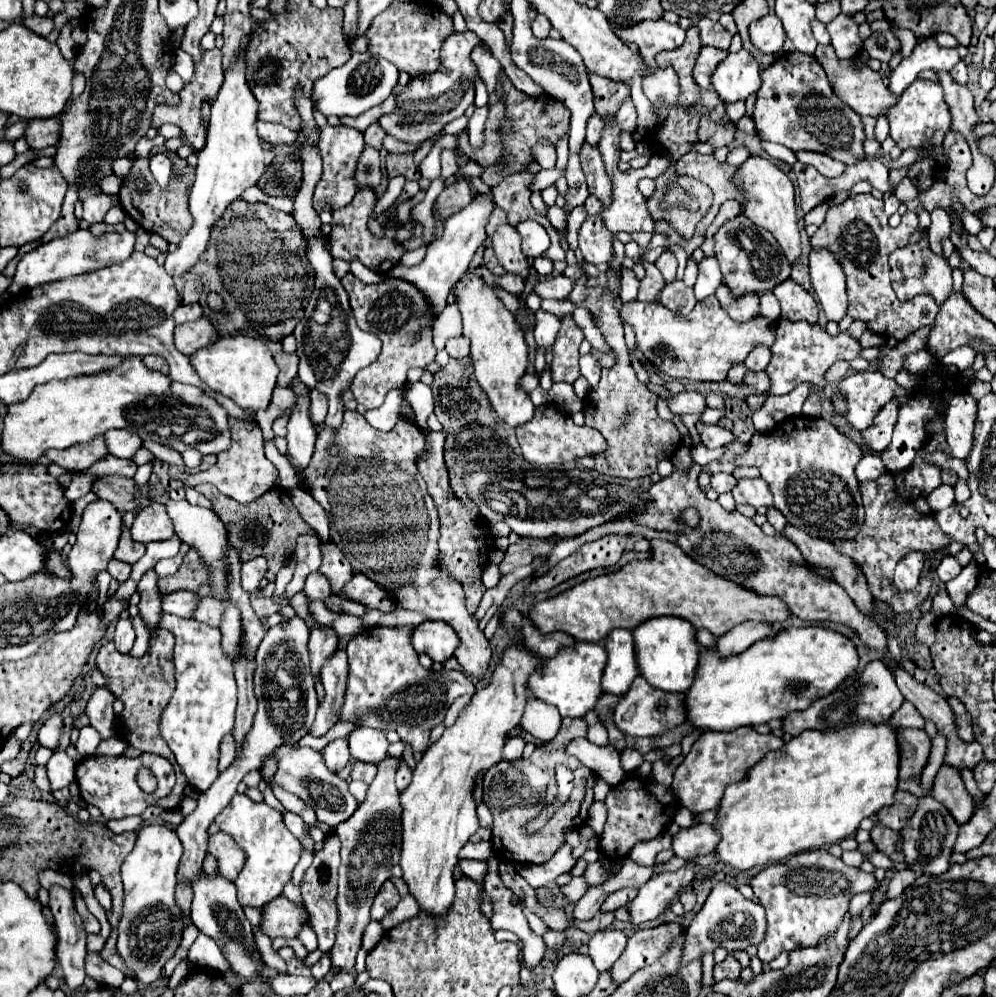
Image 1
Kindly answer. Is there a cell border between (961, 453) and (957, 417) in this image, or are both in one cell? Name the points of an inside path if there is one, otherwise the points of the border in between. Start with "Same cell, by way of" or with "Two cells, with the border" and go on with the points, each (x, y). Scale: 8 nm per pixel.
Same cell, by way of (964, 441), (959, 428)

